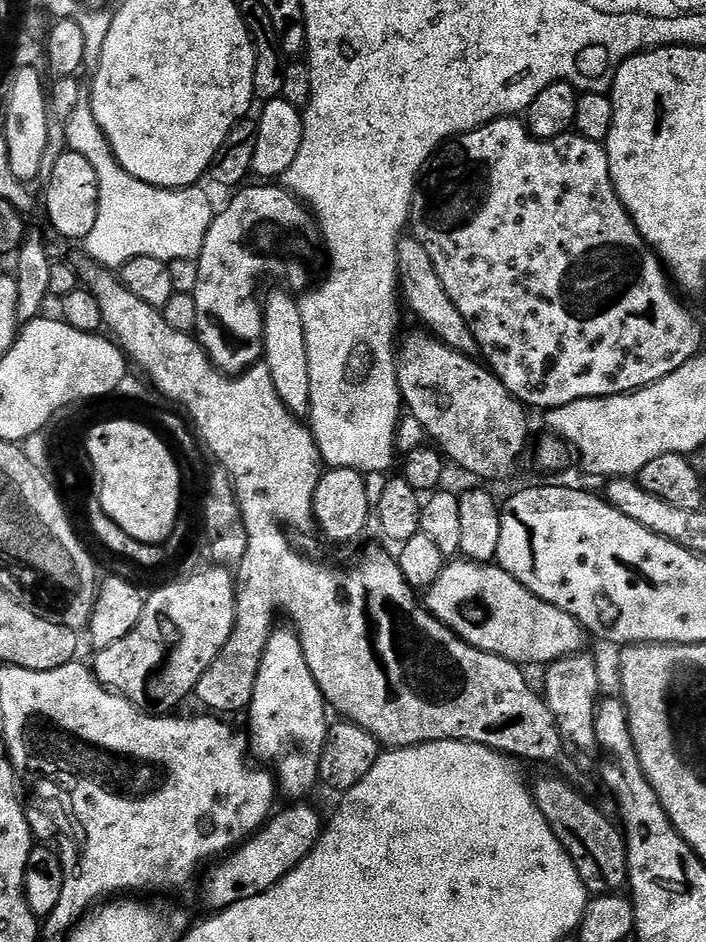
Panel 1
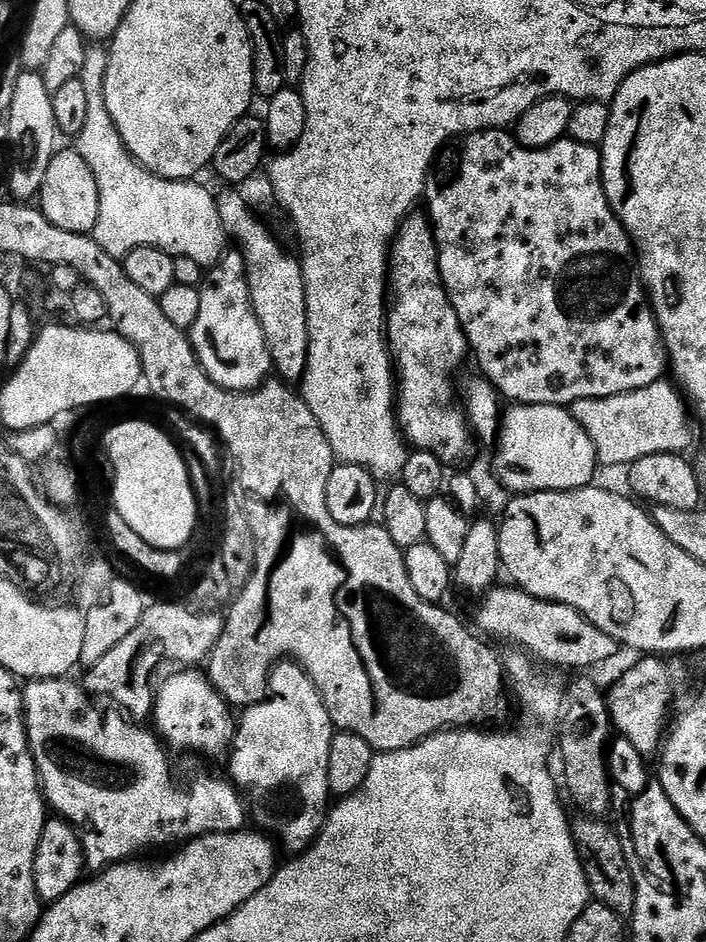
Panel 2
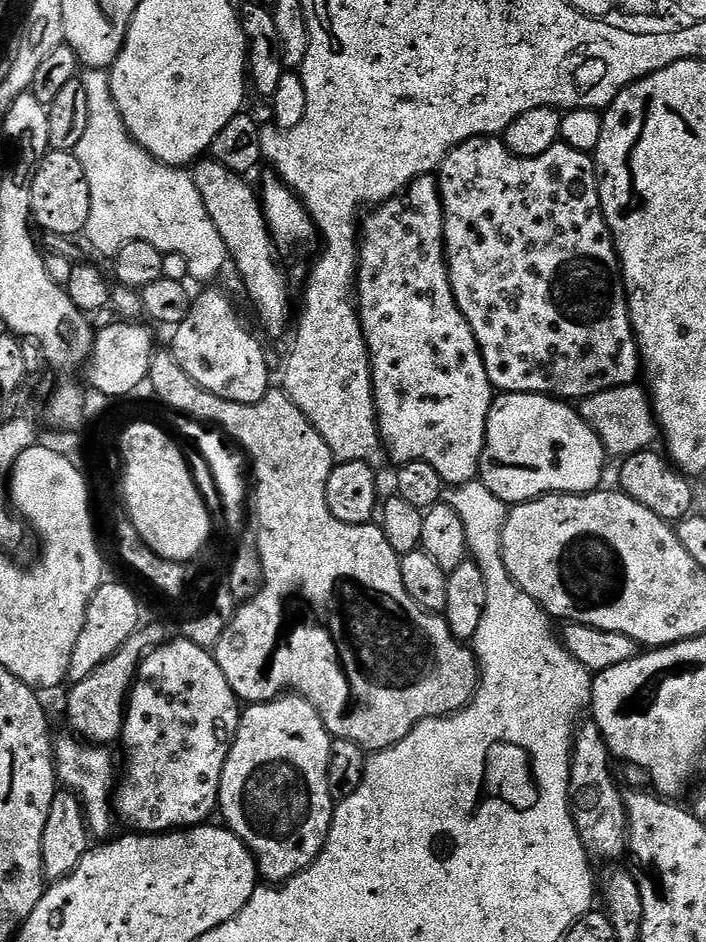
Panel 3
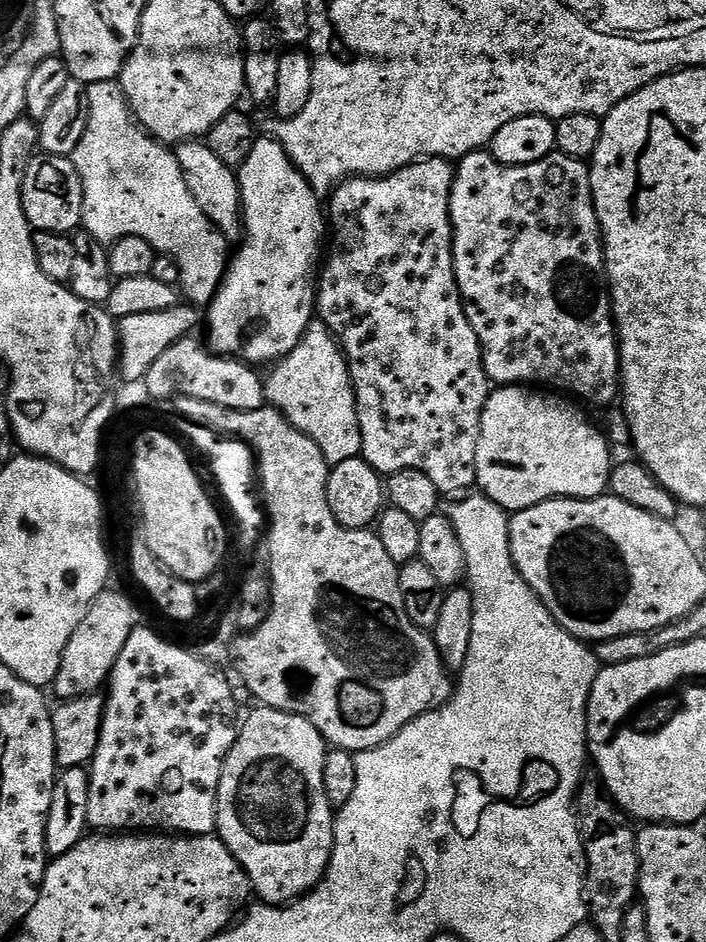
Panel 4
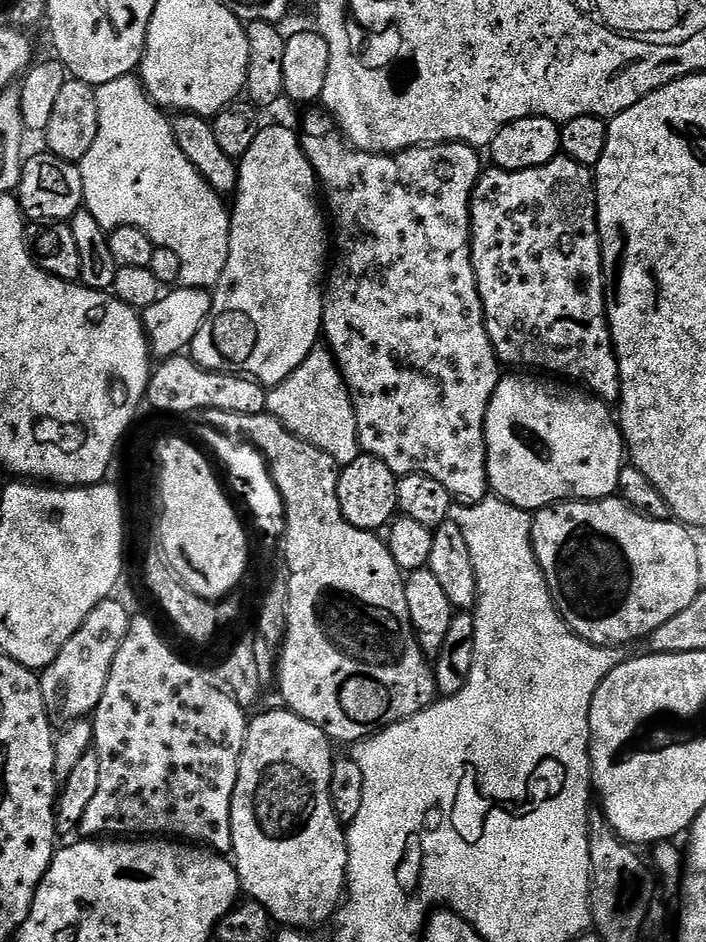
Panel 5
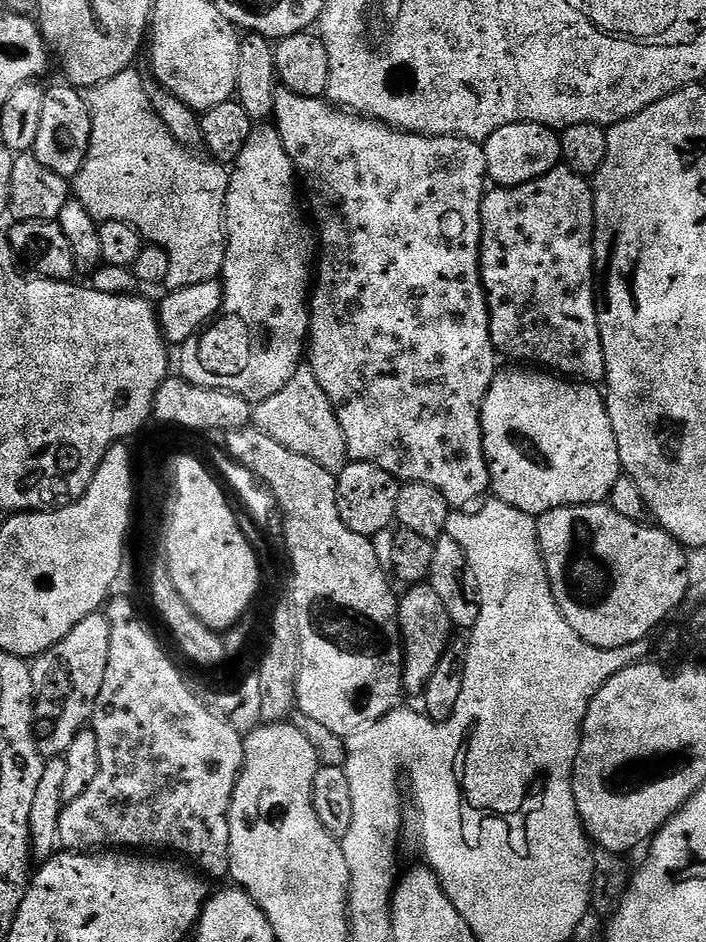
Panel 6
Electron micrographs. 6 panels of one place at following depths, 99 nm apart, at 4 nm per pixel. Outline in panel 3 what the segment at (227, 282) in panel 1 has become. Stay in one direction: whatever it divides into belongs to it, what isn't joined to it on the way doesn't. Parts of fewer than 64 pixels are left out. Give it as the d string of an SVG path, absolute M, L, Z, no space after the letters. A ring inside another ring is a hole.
M216 286L205 287L208 289L201 296L195 297L190 314L186 314L186 318L181 324L175 325L173 332L176 333L172 336L170 351L178 362L178 366L182 366L182 370L186 370L186 374L190 378L194 378L194 382L198 382L198 386L202 386L202 390L206 390L226 402L253 404L270 391L268 360L264 357L264 348L252 337L251 330L240 321L240 316L236 313L235 306L228 301L227 294L212 287Z

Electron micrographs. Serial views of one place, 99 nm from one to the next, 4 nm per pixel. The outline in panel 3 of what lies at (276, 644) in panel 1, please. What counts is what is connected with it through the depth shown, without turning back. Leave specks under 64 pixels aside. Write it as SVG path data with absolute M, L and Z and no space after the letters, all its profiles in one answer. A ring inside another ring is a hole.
M285 694L278 700L271 700L265 704L250 704L241 711L240 725L238 726L238 734L232 743L230 754L226 758L226 766L222 770L222 782L220 783L220 802L218 805L219 815L224 815L223 823L238 837L246 847L251 850L252 856L256 859L256 870L261 877L264 876L269 885L279 886L290 878L294 878L302 870L306 870L315 862L320 853L324 850L324 843L328 837L328 831L332 825L332 814L334 811L334 801L330 794L330 786L328 785L328 767L330 766L330 746L333 737L328 735L326 726L322 722L322 718L318 714L318 710L314 710L314 706L310 706L310 702L306 702L295 694Z

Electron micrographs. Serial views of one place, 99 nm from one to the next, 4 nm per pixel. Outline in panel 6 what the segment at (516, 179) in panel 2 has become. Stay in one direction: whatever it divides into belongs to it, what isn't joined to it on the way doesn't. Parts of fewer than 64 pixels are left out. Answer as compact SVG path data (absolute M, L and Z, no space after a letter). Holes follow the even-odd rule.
M567 166L551 168L545 176L539 176L516 188L493 187L485 191L484 201L480 207L482 222L482 238L480 239L480 277L484 283L484 293L488 296L488 317L490 318L490 334L492 344L501 357L509 356L512 362L531 362L543 366L556 374L575 378L580 382L599 385L604 379L604 351L602 338L598 330L598 314L596 313L596 259L592 253L592 235L596 229L596 197L594 188L579 172Z

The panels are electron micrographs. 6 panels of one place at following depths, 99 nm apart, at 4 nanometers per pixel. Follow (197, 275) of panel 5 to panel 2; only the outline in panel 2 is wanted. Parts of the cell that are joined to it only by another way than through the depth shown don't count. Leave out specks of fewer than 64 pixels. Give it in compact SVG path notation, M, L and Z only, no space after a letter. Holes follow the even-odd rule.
M90 46L86 50L84 69L80 71L82 87L86 89L86 126L82 134L74 137L74 147L86 158L86 166L94 170L94 182L98 182L98 226L96 241L106 254L122 258L138 246L154 246L171 256L194 258L201 266L211 266L224 255L226 237L218 218L216 196L192 180L167 180L147 172L128 153L106 110L104 83L108 69L109 49Z

